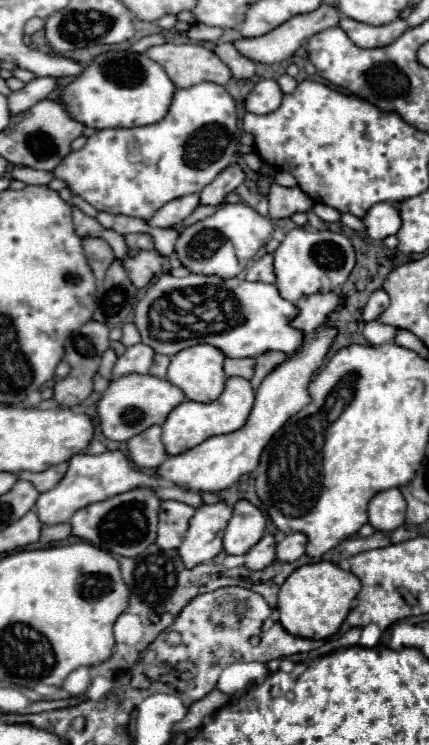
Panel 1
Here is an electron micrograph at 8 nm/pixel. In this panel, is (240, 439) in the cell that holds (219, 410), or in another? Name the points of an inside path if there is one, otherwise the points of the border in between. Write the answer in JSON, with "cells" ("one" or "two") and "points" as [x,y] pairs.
{"cells":"two","points":[[170,455],[182,454],[213,436],[230,434],[242,428],[253,409],[256,389]]}

